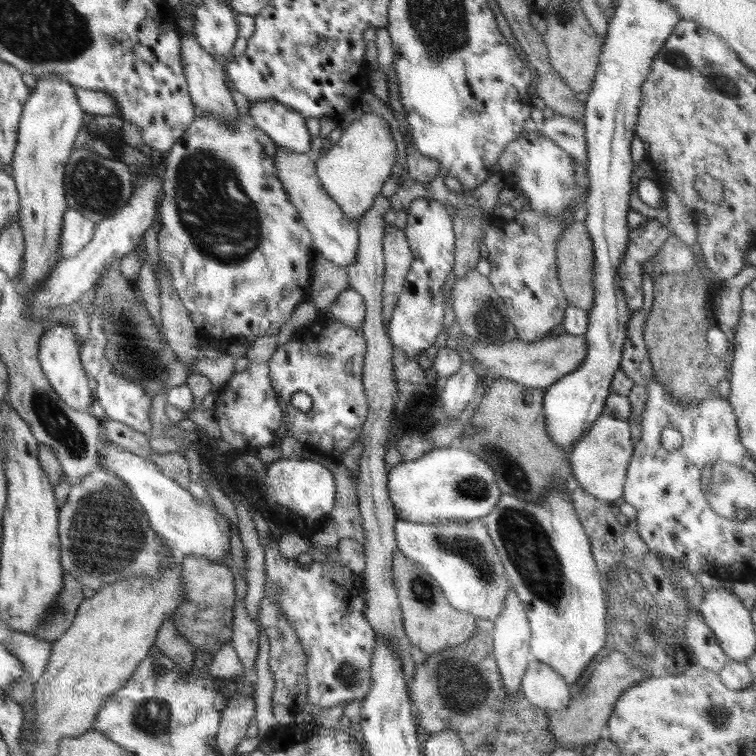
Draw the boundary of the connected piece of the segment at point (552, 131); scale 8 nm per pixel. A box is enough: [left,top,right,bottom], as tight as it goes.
[539,115,587,169]

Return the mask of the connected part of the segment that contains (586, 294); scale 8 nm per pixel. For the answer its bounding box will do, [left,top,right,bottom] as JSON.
[556,222,594,311]

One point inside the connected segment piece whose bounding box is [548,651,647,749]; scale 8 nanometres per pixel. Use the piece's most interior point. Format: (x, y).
(584, 721)

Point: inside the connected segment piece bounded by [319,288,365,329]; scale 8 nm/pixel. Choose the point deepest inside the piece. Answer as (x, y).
(349, 308)

